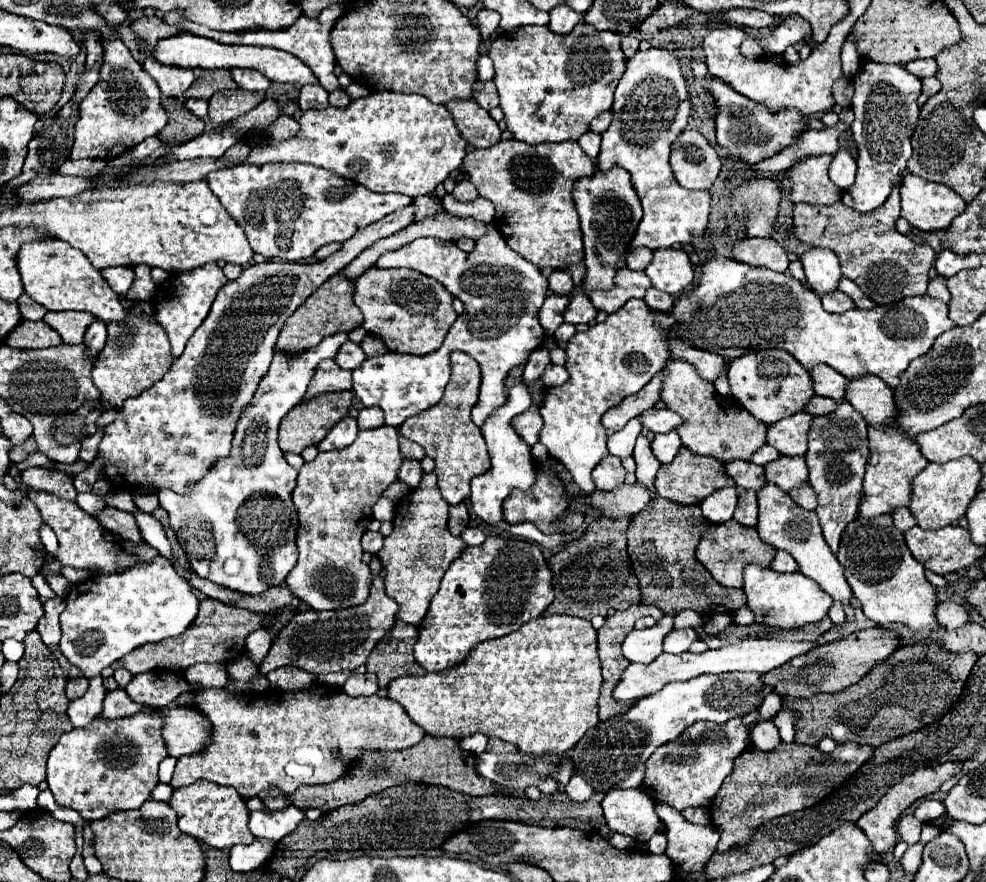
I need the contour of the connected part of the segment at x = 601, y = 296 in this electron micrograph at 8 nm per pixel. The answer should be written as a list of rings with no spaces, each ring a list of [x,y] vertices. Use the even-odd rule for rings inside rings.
[[[623,267],[617,271],[615,283],[611,289],[605,289],[605,291],[593,289],[589,293],[589,299],[597,307],[597,311],[615,313],[629,299],[633,299],[633,297],[641,299],[649,287],[651,287],[651,281],[643,271],[631,271],[631,269]]]

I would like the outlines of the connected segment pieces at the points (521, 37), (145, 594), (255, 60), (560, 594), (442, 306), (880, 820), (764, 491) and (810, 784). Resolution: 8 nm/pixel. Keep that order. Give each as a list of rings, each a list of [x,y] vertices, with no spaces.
[[[587,23],[575,25],[575,29],[567,35],[553,33],[547,25],[527,25],[511,33],[501,33],[491,43],[487,55],[495,63],[493,83],[497,85],[501,97],[499,107],[505,113],[505,123],[513,133],[513,139],[527,145],[537,145],[543,141],[559,143],[581,137],[589,129],[591,119],[611,109],[613,91],[625,71],[625,55],[619,47],[619,41],[619,33],[599,31]]]
[[[162,555],[151,563],[139,563],[137,569],[133,567],[127,573],[93,577],[71,585],[67,607],[61,613],[63,635],[59,651],[89,679],[87,693],[69,703],[67,715],[71,723],[75,727],[85,727],[99,715],[105,695],[101,671],[105,667],[139,645],[181,635],[193,623],[198,609],[199,600],[191,591],[191,585],[181,581],[172,564]]]
[[[181,33],[169,39],[163,39],[157,43],[153,49],[153,55],[157,61],[163,65],[179,65],[179,67],[189,67],[189,69],[231,69],[231,67],[249,67],[261,71],[267,79],[271,81],[281,81],[281,83],[295,83],[295,85],[309,85],[317,83],[315,75],[311,69],[301,63],[295,55],[289,55],[285,51],[273,49],[273,47],[243,47],[243,45],[223,45],[211,39],[203,39],[191,33]]]
[[[601,517],[587,527],[581,539],[567,543],[559,553],[555,553],[547,561],[553,573],[555,601],[549,609],[545,609],[543,615],[575,615],[591,619],[593,615],[605,617],[607,609],[621,611],[639,603],[639,581],[629,563],[625,539],[625,529],[629,521],[629,517]]]
[[[371,267],[355,281],[353,301],[365,317],[363,329],[383,337],[387,347],[397,353],[427,355],[437,351],[457,319],[451,305],[453,295],[439,281],[413,269]]]
[[[951,761],[951,763],[939,763],[939,765],[931,765],[931,767],[921,767],[909,775],[905,775],[895,787],[889,789],[889,793],[885,797],[881,797],[881,801],[869,809],[865,815],[861,815],[861,819],[857,821],[857,825],[865,831],[865,835],[869,837],[869,841],[873,843],[873,849],[877,853],[885,853],[887,849],[891,849],[897,841],[897,833],[895,833],[895,821],[899,819],[899,815],[917,799],[927,797],[931,793],[935,793],[945,781],[949,781],[951,777],[955,777],[959,771],[963,769],[961,761]]]
[[[767,483],[765,487],[761,487],[757,491],[757,501],[759,501],[757,531],[759,531],[761,539],[765,543],[773,545],[775,549],[783,549],[783,551],[791,553],[793,559],[799,565],[799,571],[803,575],[807,575],[809,579],[815,579],[821,585],[821,589],[825,589],[835,601],[839,601],[839,603],[847,601],[847,603],[853,603],[853,607],[859,607],[853,601],[853,593],[851,593],[851,587],[845,581],[841,563],[835,559],[833,553],[829,553],[829,547],[827,547],[827,543],[821,535],[817,513],[797,507],[793,503],[793,499],[785,491],[781,491],[775,483]]]
[[[781,743],[777,749],[767,753],[757,751],[757,747],[745,749],[735,759],[731,775],[725,777],[721,789],[709,805],[711,823],[721,835],[717,851],[747,843],[751,833],[765,821],[819,803],[835,787],[845,783],[865,761],[869,761],[873,751],[875,747],[861,743],[841,743],[831,753],[799,743]]]

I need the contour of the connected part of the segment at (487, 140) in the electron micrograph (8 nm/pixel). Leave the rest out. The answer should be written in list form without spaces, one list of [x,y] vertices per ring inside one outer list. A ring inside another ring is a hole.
[[[453,99],[445,103],[461,137],[473,147],[491,147],[501,141],[499,125],[473,99]]]

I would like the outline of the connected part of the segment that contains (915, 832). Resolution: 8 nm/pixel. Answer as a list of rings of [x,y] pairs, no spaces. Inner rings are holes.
[[[903,815],[897,824],[897,832],[901,840],[908,845],[913,845],[920,840],[922,826],[923,823],[913,815]],[[911,821],[913,821],[913,825],[911,825]]]

